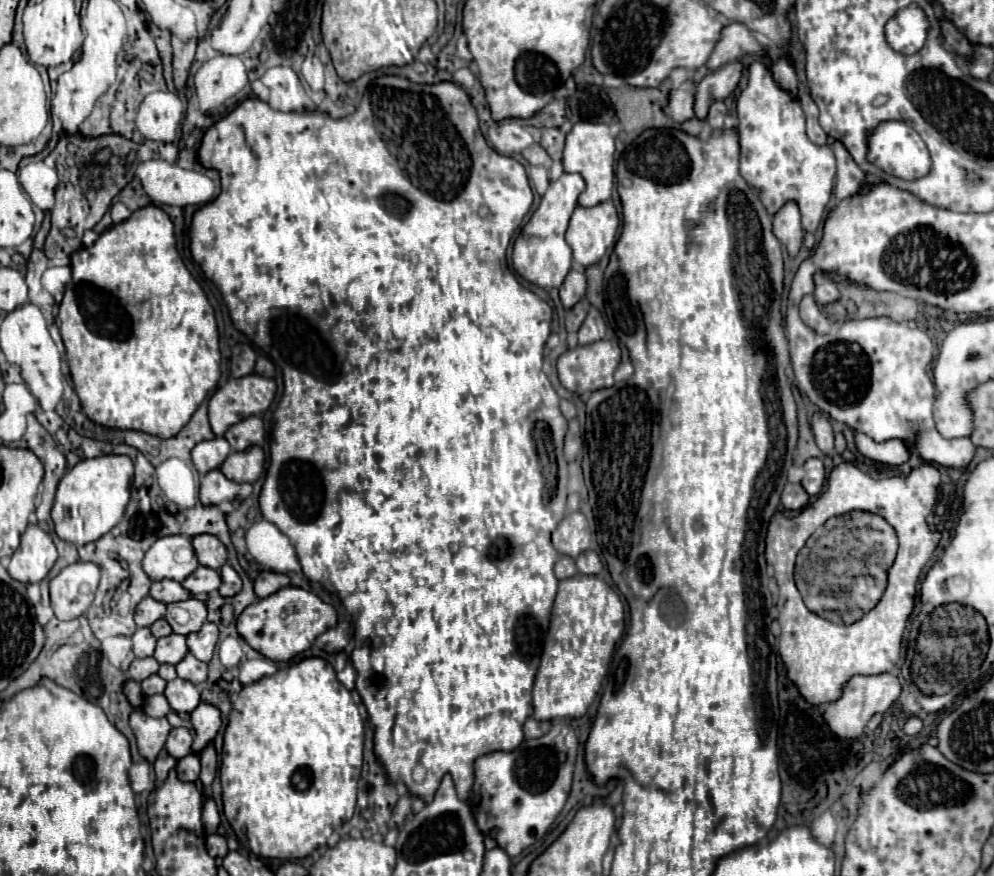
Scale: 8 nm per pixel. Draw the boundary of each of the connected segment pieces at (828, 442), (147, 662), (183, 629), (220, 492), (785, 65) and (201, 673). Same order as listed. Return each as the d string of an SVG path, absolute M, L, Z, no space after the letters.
M816 412L812 416L812 430L816 436L816 444L824 454L830 454L834 450L834 430L830 426L830 420L826 414Z
M136 658L132 664L130 664L130 670L128 670L128 676L136 682L142 682L146 680L150 674L158 672L158 662L156 658Z
M190 598L190 600L178 602L178 606L190 612L190 622L184 624L184 626L180 626L180 624L176 624L176 620L168 614L166 620L168 620L168 624L172 626L172 630L174 630L176 634L192 634L192 632L198 632L198 630L202 628L202 624L204 624L206 616L208 616L206 604L200 602L200 600L196 600L196 598Z
M212 470L200 480L200 502L206 506L234 500L238 492L240 492L240 484L228 480L220 470Z
M782 58L778 60L774 66L772 66L772 76L776 80L776 84L784 90L788 90L790 94L796 94L798 92L798 78L796 78L796 70L792 66L792 62L788 58Z
M186 654L184 660L176 664L176 672L180 678L190 680L192 684L202 684L208 678L208 666L200 660L196 660L192 654Z

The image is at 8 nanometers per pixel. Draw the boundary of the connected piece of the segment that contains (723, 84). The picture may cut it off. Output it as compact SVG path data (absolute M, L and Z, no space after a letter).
M732 62L726 64L714 72L710 72L698 86L696 86L696 102L694 102L694 112L698 120L706 120L708 116L708 106L714 104L716 100L724 100L726 96L732 94L736 88L738 80L742 74L742 64Z

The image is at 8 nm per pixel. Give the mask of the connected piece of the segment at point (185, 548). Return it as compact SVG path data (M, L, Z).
M162 536L158 538L144 556L144 572L150 580L178 580L182 582L190 576L200 564L192 548L190 536Z

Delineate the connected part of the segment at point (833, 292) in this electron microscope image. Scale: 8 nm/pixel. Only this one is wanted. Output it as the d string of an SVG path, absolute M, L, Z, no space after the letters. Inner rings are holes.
M816 274L814 276L814 282L816 282L816 290L814 290L814 298L820 306L828 306L828 304L834 304L838 298L840 298L840 290L838 290L838 284L832 282L826 274Z

